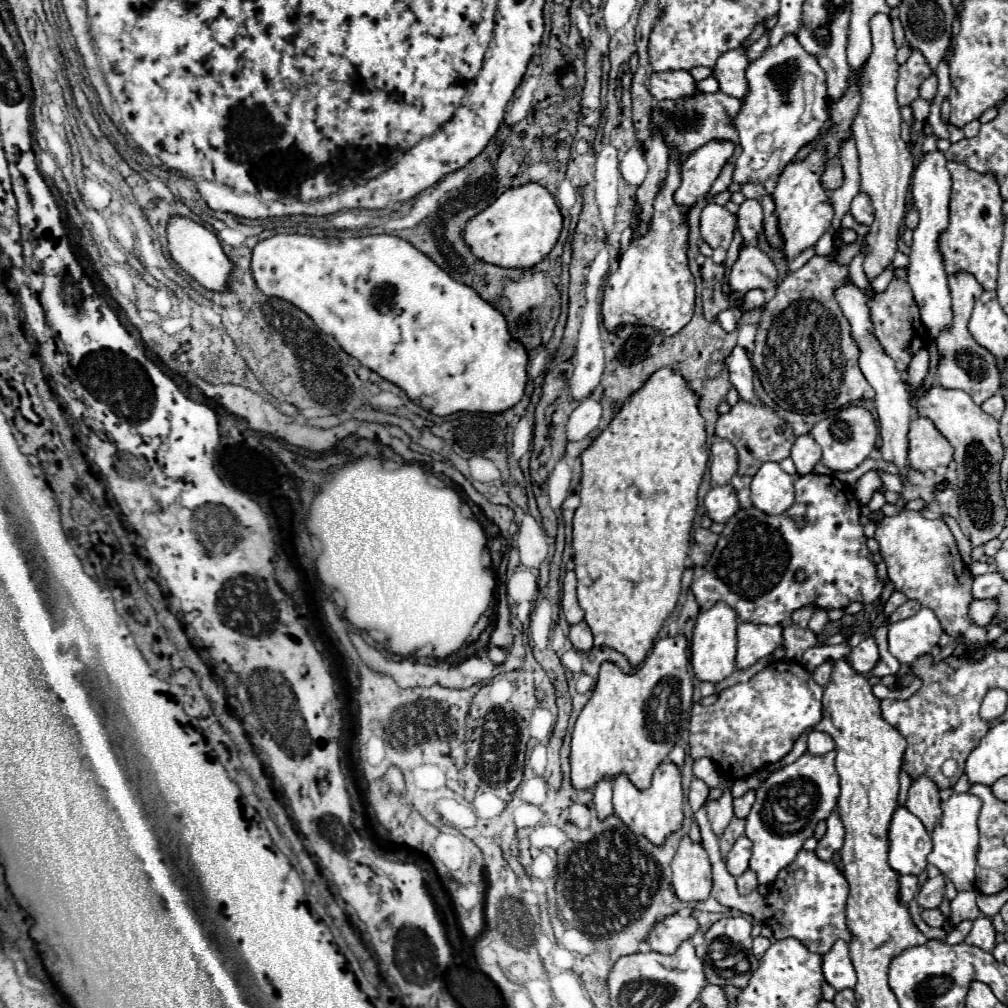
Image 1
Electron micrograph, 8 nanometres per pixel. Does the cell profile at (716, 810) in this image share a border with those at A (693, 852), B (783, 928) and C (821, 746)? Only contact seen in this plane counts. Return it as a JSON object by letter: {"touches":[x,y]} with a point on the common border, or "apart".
{"A":"apart","B":{"touches":[709,822]},"C":"apart"}

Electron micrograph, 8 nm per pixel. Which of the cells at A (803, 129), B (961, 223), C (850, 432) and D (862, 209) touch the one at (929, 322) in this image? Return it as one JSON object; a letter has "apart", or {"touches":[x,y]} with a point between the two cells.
{"A":"apart","B":{"touches":[948,218]},"C":"apart","D":"apart"}

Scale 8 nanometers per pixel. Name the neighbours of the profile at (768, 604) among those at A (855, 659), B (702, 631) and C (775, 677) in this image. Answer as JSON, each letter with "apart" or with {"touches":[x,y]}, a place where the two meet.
{"A":"apart","B":{"touches":[727,604]},"C":"apart"}

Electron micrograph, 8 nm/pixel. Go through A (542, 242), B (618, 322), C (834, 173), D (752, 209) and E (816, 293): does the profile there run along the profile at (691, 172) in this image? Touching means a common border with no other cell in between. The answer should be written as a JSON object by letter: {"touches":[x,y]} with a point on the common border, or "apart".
{"A":"apart","B":{"touches":[678,186]},"C":"apart","D":"apart","E":"apart"}

